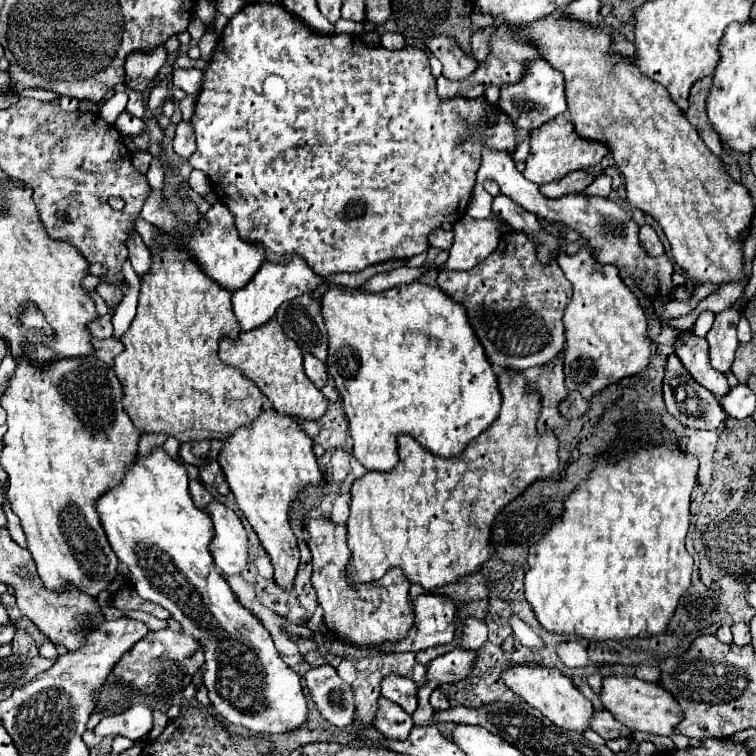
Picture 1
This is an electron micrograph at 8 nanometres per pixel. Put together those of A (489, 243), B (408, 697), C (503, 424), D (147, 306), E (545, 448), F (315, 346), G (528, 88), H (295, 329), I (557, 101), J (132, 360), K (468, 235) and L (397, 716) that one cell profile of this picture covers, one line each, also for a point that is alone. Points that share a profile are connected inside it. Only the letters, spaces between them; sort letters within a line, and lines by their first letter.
A K
B
C E
D J
F H
G I
L

